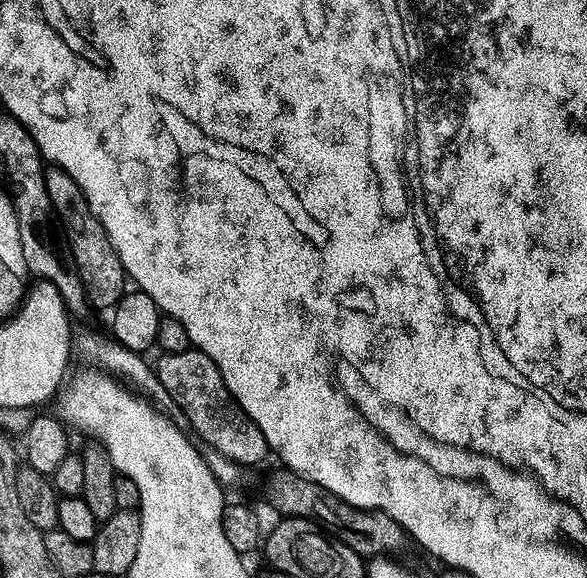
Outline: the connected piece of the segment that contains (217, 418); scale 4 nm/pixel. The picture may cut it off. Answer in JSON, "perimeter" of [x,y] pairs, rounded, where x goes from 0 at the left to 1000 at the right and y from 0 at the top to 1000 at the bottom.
{"perimeter":[[[322,602],[317,609],[303,609],[302,612],[274,611],[271,618],[273,621],[262,626],[267,654],[274,661],[276,671],[283,671],[295,689],[302,706],[315,716],[317,727],[324,734],[325,749],[342,766],[363,772],[378,789],[388,791],[390,796],[407,801],[416,810],[436,806],[450,791],[458,791],[457,765],[446,754],[440,734],[433,734],[433,727],[426,727],[422,715],[397,692],[395,680],[385,671],[365,623],[358,623],[358,616],[351,616],[332,602]]]}

